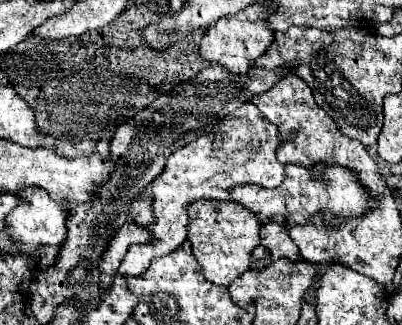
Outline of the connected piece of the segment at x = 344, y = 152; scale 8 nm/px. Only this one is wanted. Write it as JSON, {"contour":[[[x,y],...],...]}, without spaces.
{"contour":[[[286,74],[268,92],[254,96],[252,104],[262,112],[262,116],[268,122],[276,124],[278,132],[284,138],[288,138],[276,150],[278,162],[282,164],[298,162],[302,166],[310,166],[310,162],[330,162],[330,164],[340,164],[340,166],[354,166],[354,170],[360,172],[360,178],[366,182],[366,186],[370,186],[370,190],[384,190],[386,182],[380,178],[376,164],[370,158],[366,146],[340,134],[336,122],[328,118],[316,106],[312,90],[298,76]]]}

